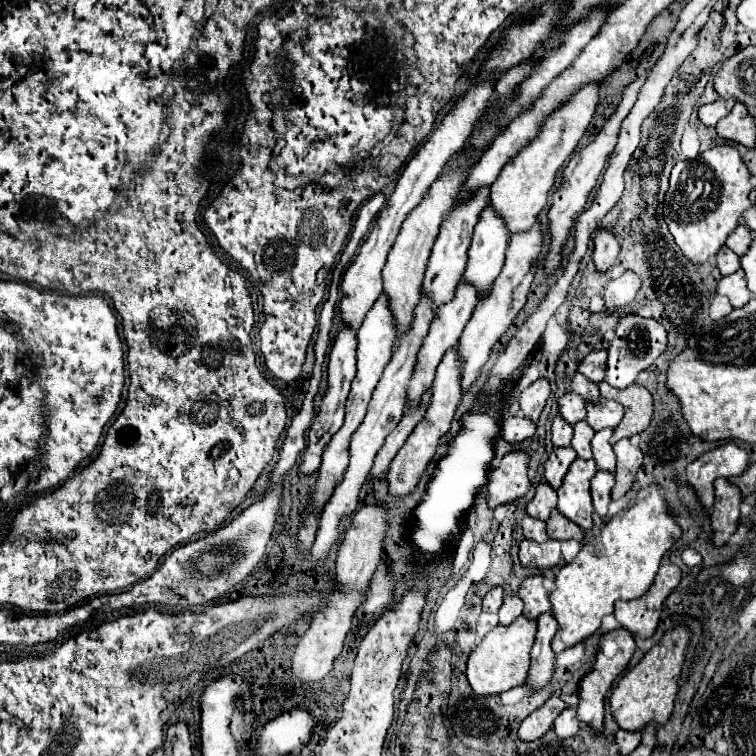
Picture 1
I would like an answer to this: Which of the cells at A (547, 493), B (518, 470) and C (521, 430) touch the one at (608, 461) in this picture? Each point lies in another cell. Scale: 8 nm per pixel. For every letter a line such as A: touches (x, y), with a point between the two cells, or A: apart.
A: apart
B: apart
C: apart

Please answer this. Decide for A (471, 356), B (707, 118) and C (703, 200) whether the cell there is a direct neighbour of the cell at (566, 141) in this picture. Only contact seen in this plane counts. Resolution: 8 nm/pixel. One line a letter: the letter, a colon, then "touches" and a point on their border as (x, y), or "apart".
A: touches (525, 231)
B: apart
C: apart

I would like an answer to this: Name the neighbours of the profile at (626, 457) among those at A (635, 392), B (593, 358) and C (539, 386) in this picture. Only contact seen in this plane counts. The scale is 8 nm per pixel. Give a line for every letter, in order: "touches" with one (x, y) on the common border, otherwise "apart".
A: touches (621, 439)
B: apart
C: apart

